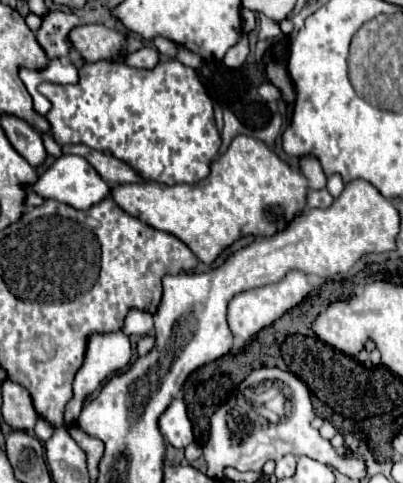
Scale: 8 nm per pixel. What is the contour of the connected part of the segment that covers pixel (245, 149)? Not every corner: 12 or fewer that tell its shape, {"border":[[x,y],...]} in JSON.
{"border":[[238,135],[192,185],[110,197],[210,265],[306,207],[306,177]]}

